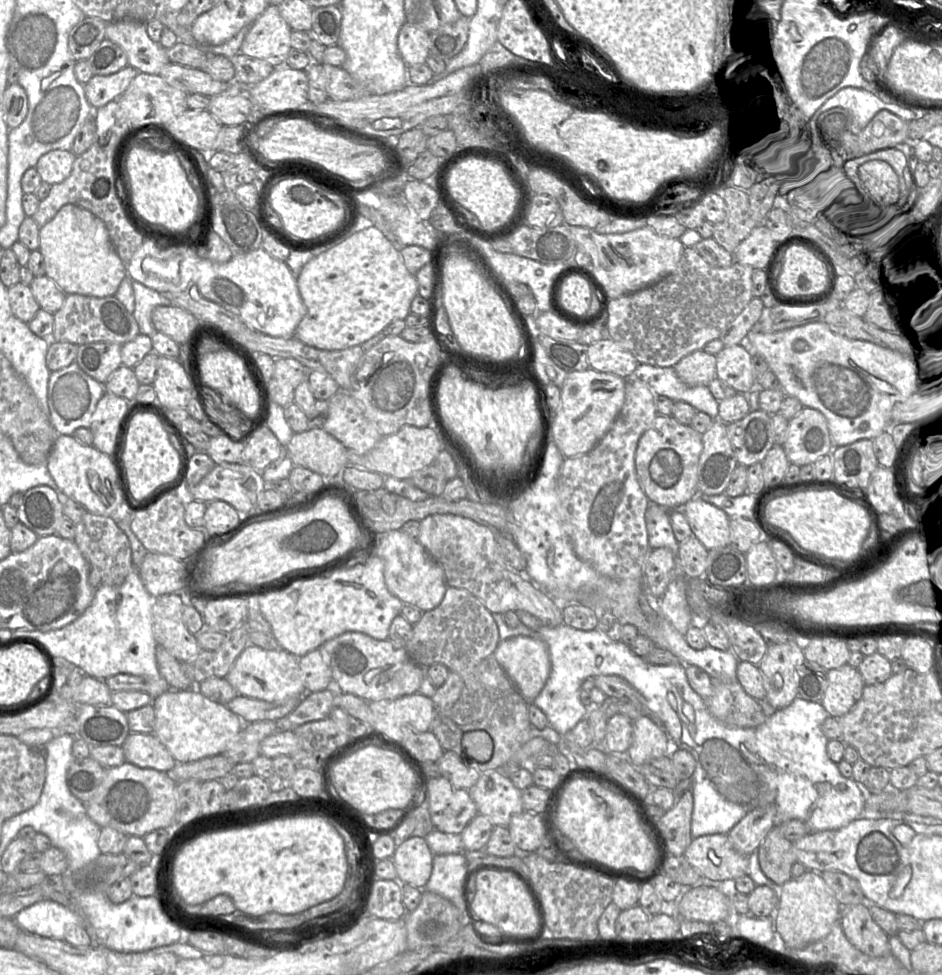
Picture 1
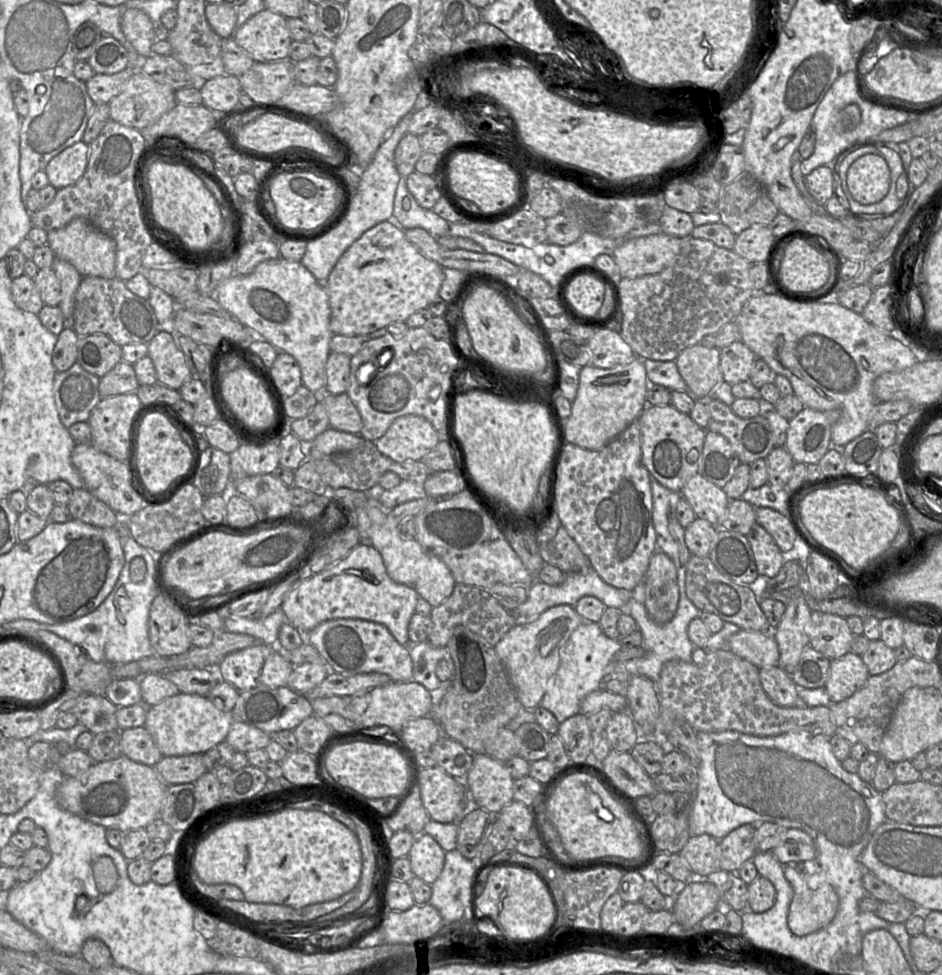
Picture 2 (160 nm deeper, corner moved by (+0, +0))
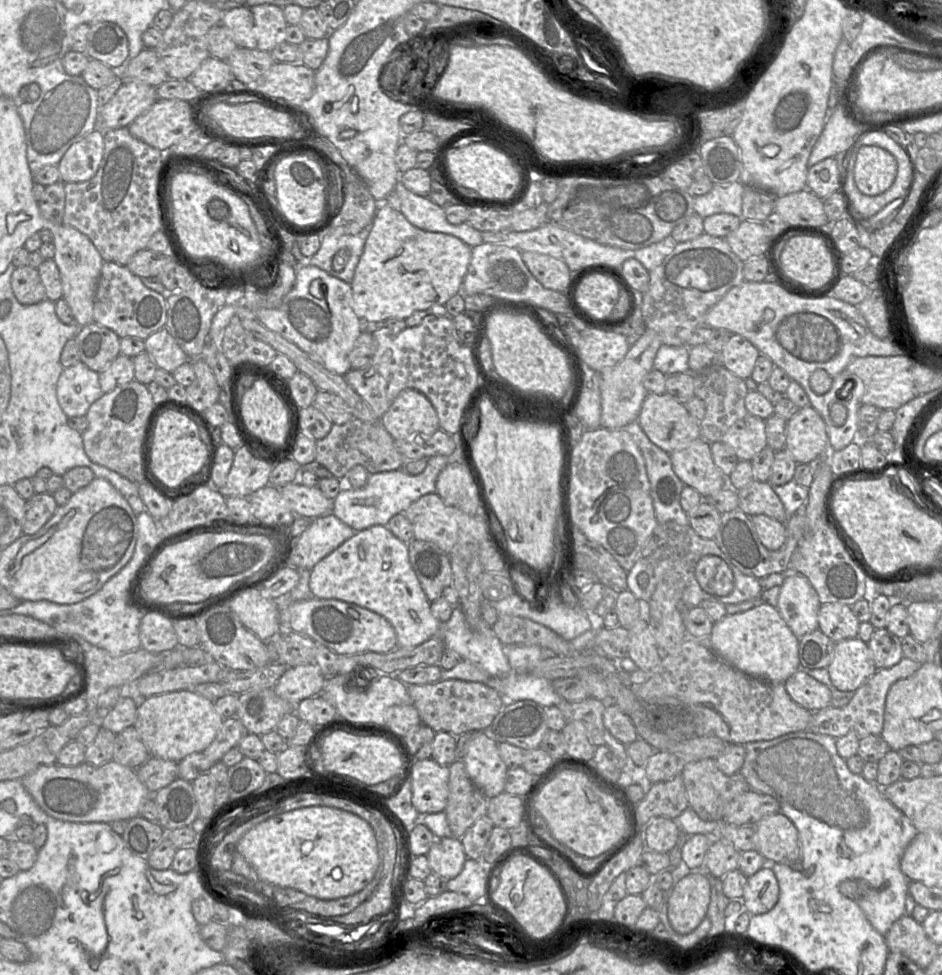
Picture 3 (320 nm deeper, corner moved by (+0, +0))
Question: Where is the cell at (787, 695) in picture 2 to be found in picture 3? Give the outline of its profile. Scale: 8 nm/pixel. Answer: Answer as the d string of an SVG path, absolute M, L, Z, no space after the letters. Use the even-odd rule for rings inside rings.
M798 669L784 681L791 699L810 712L816 712L830 704L830 689L811 677L806 671Z

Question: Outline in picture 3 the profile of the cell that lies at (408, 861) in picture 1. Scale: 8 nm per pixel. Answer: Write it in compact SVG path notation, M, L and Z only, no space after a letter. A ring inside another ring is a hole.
M456 837L436 839L426 856L431 871L447 880L461 872L467 859L461 838Z

